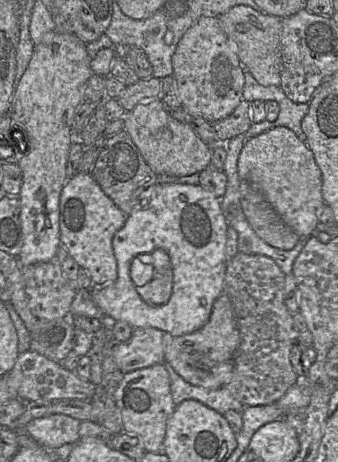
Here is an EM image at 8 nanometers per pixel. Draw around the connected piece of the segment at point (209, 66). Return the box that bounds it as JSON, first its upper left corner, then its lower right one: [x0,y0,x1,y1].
[172,16,245,124]

